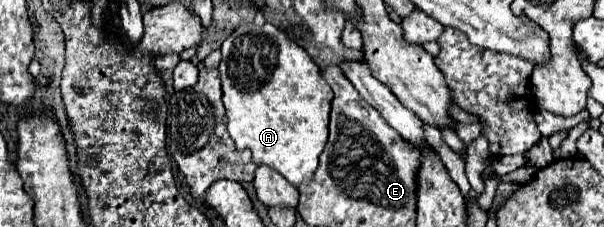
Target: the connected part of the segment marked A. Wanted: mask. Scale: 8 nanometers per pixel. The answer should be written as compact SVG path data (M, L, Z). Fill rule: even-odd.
M242 24L238 26L224 42L222 42L222 62L220 62L220 78L222 78L222 102L226 106L226 118L228 118L228 134L234 140L238 150L248 148L252 152L252 160L256 164L266 164L270 168L274 168L276 172L280 172L292 186L300 186L300 184L308 184L308 180L312 180L316 168L318 168L318 158L320 152L324 150L324 144L328 140L328 116L330 116L330 102L332 102L332 88L328 86L328 82L322 78L320 68L316 68L316 64L312 64L312 56L308 56L308 52L304 52L304 48L300 48L298 44L290 42L284 32L280 32L280 28L272 28L272 24Z

